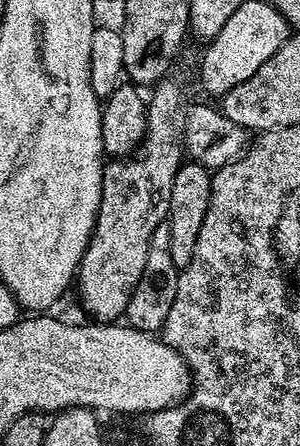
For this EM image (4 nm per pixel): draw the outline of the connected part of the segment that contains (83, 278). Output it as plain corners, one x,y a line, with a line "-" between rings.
163,81
157,84
152,91
154,96
149,96
146,109
146,136
142,138
142,145
136,154
133,157
115,158
102,168
102,196
98,220
76,276
76,291
78,287
83,309
90,314
87,316
91,320
100,323
113,323
125,316
130,292
136,289
140,277
146,273
148,245
152,241
152,233
156,225
165,223
170,214
172,181
176,181
176,173
184,162
182,87
178,83
170,82

